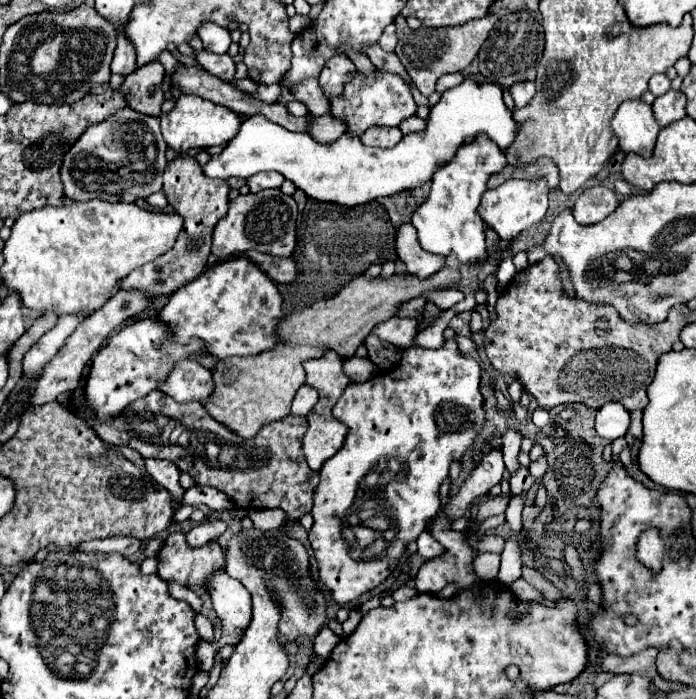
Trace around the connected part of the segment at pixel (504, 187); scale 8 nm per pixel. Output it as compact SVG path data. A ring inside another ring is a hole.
M540 178L540 180L506 180L498 188L486 190L478 214L488 226L492 226L498 232L502 244L510 246L510 242L518 238L524 230L540 222L546 216L546 210L548 210L548 184L544 178Z

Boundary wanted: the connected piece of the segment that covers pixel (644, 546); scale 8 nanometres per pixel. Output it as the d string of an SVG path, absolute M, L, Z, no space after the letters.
M648 530L648 532L644 532L640 536L640 540L638 540L638 560L646 568L658 572L660 566L662 566L664 552L666 552L664 542L660 540L660 536L658 536L656 530Z

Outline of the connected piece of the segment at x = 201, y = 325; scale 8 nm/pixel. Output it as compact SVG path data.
M244 256L226 260L210 270L206 270L202 276L188 282L186 286L178 288L174 294L170 294L168 304L160 312L160 320L172 324L172 330L174 330L174 336L178 342L186 344L192 336L198 336L198 338L206 340L212 356L252 356L252 354L260 354L260 352L272 348L276 342L272 332L276 330L278 318L282 318L280 292L276 290L274 282L260 268L256 268L254 262L250 262Z

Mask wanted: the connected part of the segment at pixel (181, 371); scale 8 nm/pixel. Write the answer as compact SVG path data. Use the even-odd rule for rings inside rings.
M184 360L174 366L168 380L160 386L164 394L172 396L176 402L200 402L206 404L208 396L212 394L212 374L200 374L200 364Z

